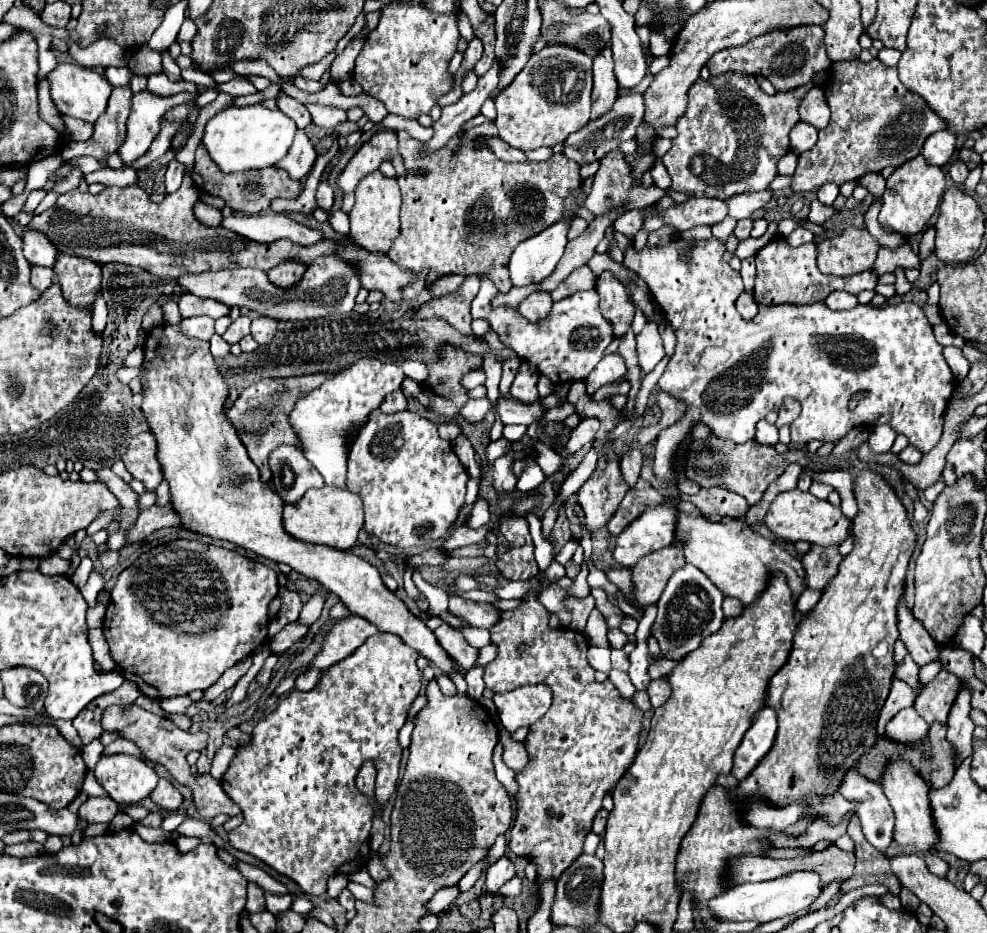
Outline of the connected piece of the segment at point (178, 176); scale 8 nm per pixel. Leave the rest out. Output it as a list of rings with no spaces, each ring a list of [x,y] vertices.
[[[171,160],[169,168],[165,172],[165,188],[167,188],[167,192],[175,192],[181,186],[183,172],[185,172],[185,166],[181,162],[177,162],[177,160]]]

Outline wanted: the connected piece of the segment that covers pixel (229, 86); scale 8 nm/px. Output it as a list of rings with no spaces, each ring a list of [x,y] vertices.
[[[242,76],[221,84],[223,84],[225,93],[231,94],[233,97],[251,95],[257,91],[255,86],[253,86],[253,84],[248,84],[248,81]]]

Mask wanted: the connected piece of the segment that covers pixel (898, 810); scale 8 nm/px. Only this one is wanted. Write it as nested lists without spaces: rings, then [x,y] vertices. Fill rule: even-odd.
[[[893,756],[891,764],[887,766],[885,774],[883,774],[883,792],[895,812],[895,830],[893,830],[893,840],[899,846],[913,846],[925,860],[927,868],[931,874],[935,876],[947,876],[949,872],[949,864],[939,856],[937,844],[939,844],[939,830],[933,824],[933,814],[931,814],[931,802],[929,802],[929,786],[927,782],[907,764],[903,762],[903,758]]]

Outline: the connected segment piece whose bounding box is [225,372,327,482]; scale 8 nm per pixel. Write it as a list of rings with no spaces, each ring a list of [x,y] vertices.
[[[307,374],[307,376],[291,376],[291,378],[263,378],[257,384],[247,386],[239,398],[235,400],[235,404],[231,408],[225,410],[225,418],[235,426],[243,446],[247,448],[249,458],[255,462],[255,466],[259,466],[261,478],[263,482],[271,480],[271,470],[267,466],[267,454],[277,448],[279,444],[297,444],[297,438],[287,422],[287,416],[295,404],[295,400],[307,392],[317,388],[323,380],[327,378],[327,374]]]

